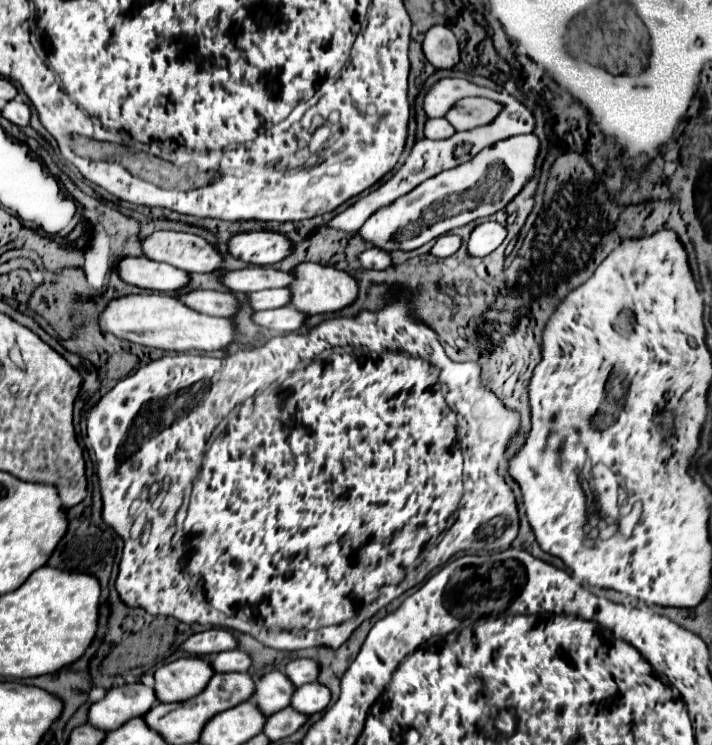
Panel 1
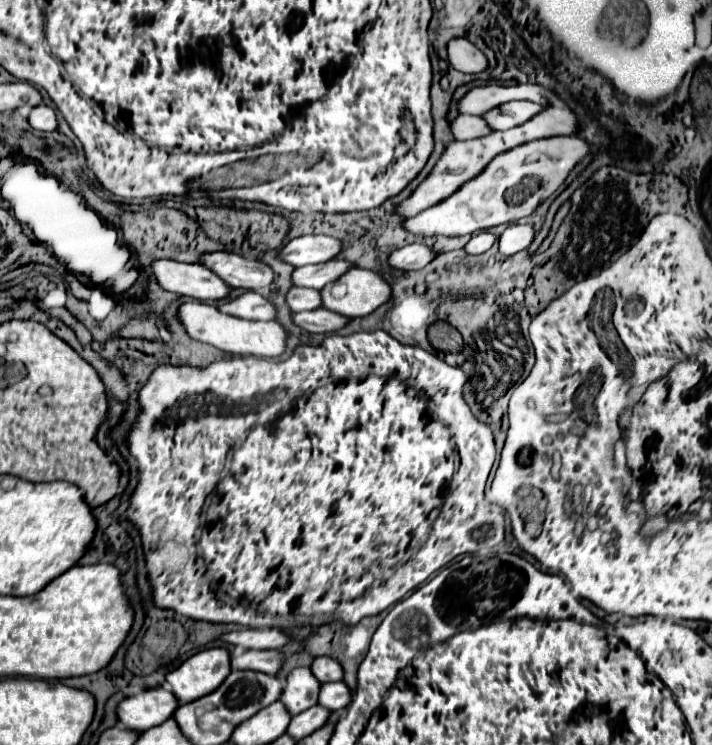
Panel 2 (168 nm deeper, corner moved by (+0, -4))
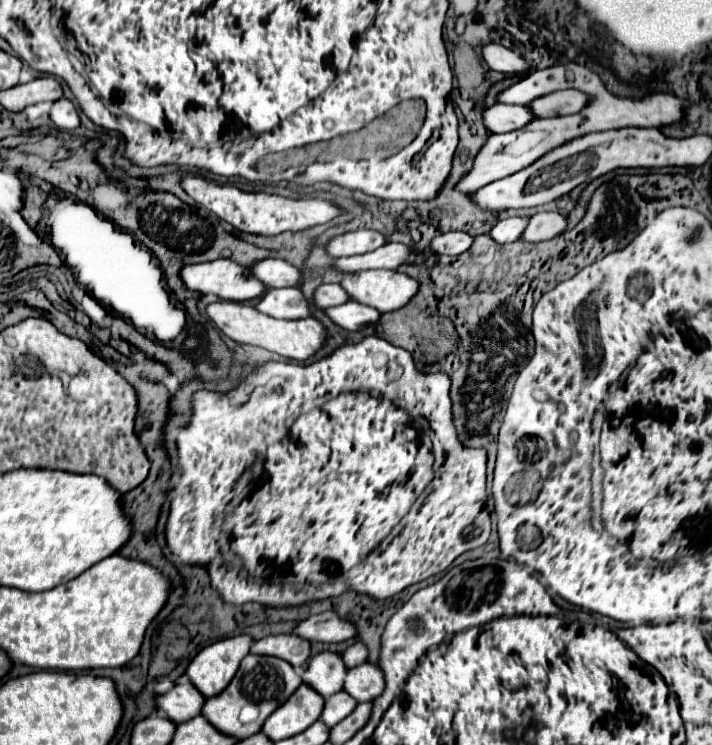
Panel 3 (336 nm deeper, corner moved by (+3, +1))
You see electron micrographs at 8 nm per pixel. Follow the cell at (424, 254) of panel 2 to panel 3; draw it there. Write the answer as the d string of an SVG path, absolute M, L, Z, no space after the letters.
M449 231L449 233L441 233L433 237L427 251L433 255L459 255L467 251L471 243L473 243L471 235L461 231Z

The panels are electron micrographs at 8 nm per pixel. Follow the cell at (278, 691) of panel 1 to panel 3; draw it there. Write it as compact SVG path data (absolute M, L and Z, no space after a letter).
M319 653L307 661L303 683L315 689L319 695L329 697L341 691L343 677L345 667L341 667L341 659L337 659L337 653Z

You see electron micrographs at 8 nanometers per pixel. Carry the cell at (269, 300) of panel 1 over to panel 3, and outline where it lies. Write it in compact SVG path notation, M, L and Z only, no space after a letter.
M333 283L319 285L319 287L315 289L315 293L313 293L313 303L315 303L319 309L327 309L327 307L345 303L347 299L349 299L349 295L347 295L339 285L333 285Z

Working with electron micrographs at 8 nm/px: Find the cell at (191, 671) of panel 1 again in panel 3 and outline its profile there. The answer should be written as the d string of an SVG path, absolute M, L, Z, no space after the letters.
M237 635L221 639L201 649L187 665L185 675L205 697L213 697L223 691L233 679L241 659L249 653L253 639L249 635Z

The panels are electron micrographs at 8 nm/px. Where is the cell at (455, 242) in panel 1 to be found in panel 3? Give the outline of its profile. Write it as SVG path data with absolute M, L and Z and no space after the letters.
M511 217L511 219L505 219L505 221L499 221L487 235L497 241L497 243L511 243L511 241L517 241L521 231L525 229L525 223L527 219L521 219L521 217Z

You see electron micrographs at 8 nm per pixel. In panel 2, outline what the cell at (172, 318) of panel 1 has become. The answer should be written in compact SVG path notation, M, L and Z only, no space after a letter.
M198 300L188 302L180 308L180 320L184 322L188 334L194 340L212 344L230 354L242 354L242 356L254 354L254 356L264 356L264 358L276 358L286 352L288 332L280 322L252 322L238 316L228 316L220 312L214 304L206 304Z

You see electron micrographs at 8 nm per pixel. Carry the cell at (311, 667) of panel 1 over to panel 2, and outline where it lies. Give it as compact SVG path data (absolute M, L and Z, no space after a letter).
M318 656L312 664L312 672L320 682L332 682L344 678L342 664L332 656Z

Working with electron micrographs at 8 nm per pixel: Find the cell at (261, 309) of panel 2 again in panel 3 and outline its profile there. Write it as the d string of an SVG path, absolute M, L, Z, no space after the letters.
M269 289L257 303L255 309L277 319L303 319L309 317L309 303L303 299L299 289Z

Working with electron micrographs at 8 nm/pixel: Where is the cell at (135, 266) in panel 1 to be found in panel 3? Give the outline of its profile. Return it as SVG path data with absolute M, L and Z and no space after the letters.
M231 259L183 265L179 277L187 289L199 291L201 295L211 293L227 301L249 301L265 293L265 285L253 279L247 267L241 267Z

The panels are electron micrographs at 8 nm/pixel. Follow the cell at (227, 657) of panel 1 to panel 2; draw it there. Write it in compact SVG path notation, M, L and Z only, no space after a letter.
M226 646L230 651L232 670L256 670L264 674L278 674L286 656L280 650L242 650Z

